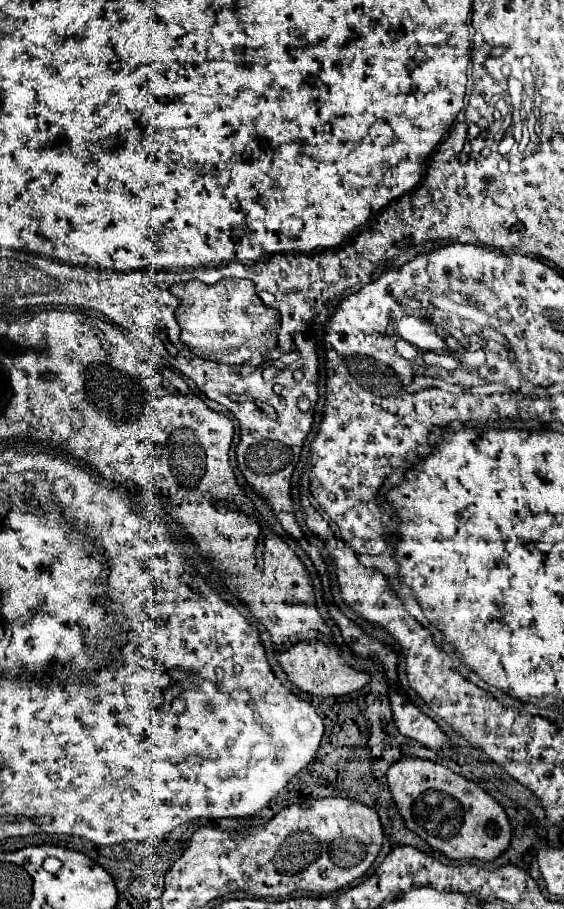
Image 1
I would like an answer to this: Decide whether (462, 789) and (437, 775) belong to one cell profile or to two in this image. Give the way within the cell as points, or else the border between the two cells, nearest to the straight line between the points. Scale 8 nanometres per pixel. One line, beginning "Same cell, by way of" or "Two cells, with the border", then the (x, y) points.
Same cell, by way of (452, 789)

